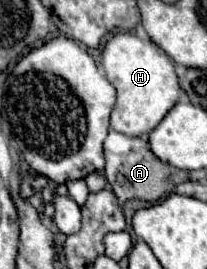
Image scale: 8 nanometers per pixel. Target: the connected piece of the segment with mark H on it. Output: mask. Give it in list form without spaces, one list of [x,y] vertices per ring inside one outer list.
[[[118,32],[106,42],[102,66],[108,82],[116,88],[116,104],[110,116],[110,126],[116,132],[148,136],[182,94],[172,60],[152,40],[142,40],[134,32]]]

